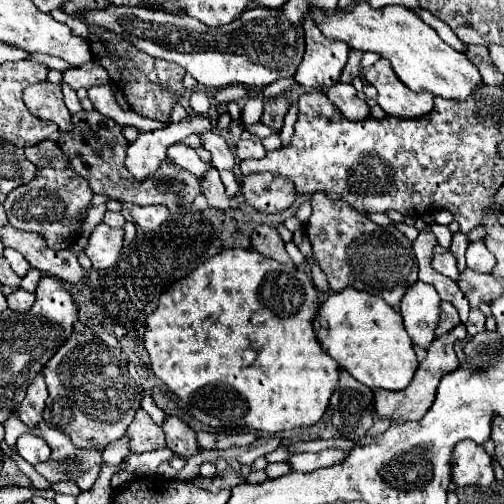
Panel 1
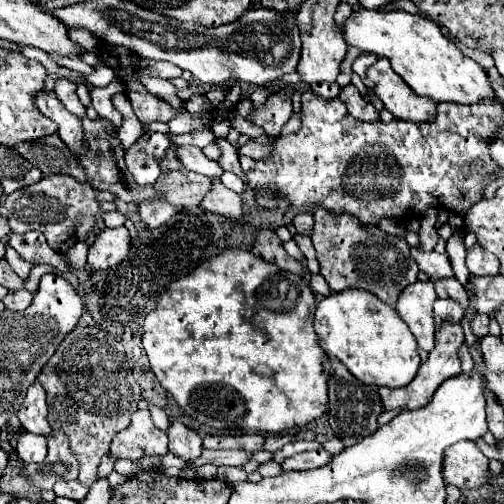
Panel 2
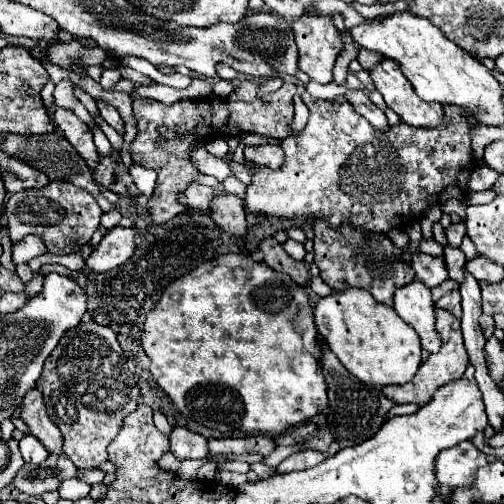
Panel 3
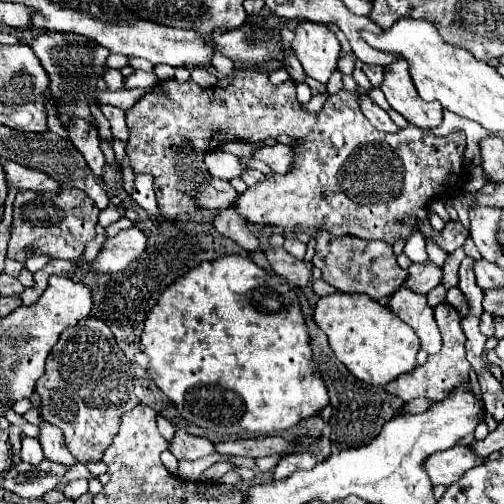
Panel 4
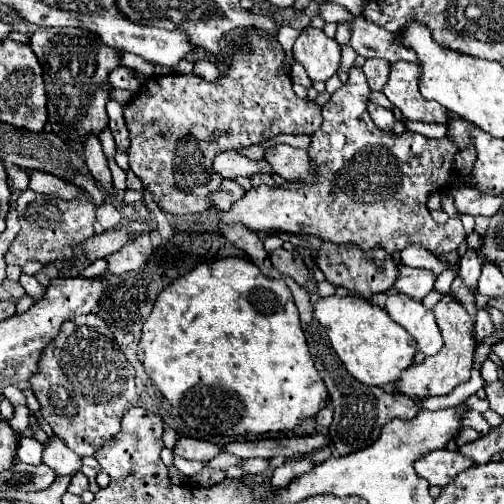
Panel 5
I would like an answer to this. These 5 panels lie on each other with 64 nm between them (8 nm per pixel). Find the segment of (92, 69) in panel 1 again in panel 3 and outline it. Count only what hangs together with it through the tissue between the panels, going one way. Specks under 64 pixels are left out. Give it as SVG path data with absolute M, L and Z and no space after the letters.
M104 70L104 72L102 72L102 78L100 78L100 86L106 88L106 90L112 90L112 88L118 84L120 78L122 78L122 76L120 76L118 70Z

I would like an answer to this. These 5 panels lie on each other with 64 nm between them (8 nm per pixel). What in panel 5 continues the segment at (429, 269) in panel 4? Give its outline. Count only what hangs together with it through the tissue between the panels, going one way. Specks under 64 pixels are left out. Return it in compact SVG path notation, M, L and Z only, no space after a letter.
M396 256L396 264L398 264L398 278L392 286L392 292L406 294L414 300L424 300L426 294L432 290L432 284L434 284L436 276L430 270L410 268L410 266L402 264L398 260L398 256Z

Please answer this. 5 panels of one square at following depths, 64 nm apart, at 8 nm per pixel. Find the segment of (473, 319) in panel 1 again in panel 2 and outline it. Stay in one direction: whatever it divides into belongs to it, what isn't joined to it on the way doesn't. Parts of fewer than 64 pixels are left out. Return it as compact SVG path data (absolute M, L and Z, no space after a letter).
M476 314L476 320L472 322L472 332L476 332L478 336L488 336L488 322L490 322L490 316Z

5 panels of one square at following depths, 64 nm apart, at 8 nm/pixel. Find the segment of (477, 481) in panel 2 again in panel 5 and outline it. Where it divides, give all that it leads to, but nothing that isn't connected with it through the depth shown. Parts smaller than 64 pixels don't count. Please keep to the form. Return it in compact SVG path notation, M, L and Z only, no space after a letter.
M434 450L426 456L418 458L414 464L414 470L418 476L426 478L430 486L446 486L456 474L470 468L472 460L460 456L460 452L446 452L446 450Z

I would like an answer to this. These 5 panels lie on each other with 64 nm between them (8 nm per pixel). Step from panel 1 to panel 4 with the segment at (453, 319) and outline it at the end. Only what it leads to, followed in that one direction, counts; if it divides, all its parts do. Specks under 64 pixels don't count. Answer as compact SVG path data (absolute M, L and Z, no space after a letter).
M454 286L454 288L448 290L446 302L450 302L454 308L458 308L458 312L462 312L462 316L468 314L468 300L464 298L464 292L458 286Z

